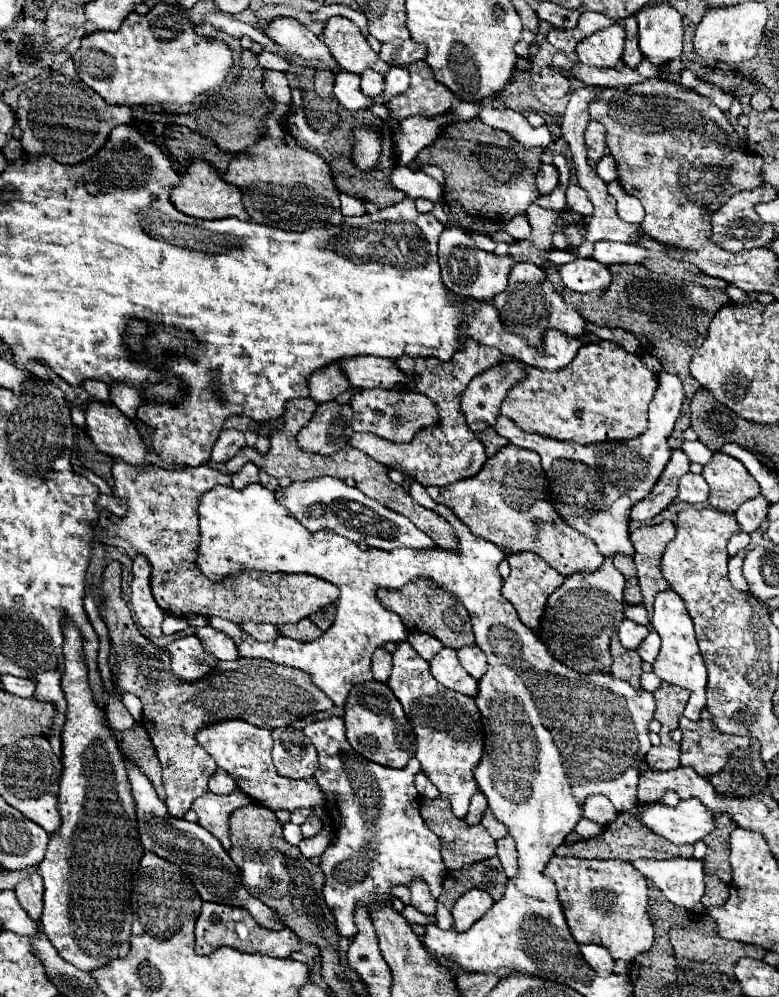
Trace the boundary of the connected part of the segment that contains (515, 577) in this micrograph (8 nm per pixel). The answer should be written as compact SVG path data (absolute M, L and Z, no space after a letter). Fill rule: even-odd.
M521 551L521 553L509 555L507 561L511 565L511 575L503 581L501 593L505 599L509 599L513 603L521 621L531 629L537 629L547 597L565 581L565 577L561 573L557 573L553 567L549 567L543 559L539 559L539 555L535 555L533 551Z

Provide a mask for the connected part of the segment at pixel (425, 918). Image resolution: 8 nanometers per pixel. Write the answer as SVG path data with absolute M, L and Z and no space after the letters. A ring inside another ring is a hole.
M407 905L401 915L407 919L409 925L429 925L429 923L435 923L435 919L437 919L435 915L423 915L421 911L417 911L411 905Z

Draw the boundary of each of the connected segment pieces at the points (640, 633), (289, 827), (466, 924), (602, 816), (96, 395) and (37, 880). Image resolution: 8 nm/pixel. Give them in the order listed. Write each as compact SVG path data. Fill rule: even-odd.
M623 619L617 633L619 633L619 641L625 649L637 649L641 645L641 641L647 637L649 629L639 623L631 623L629 619Z
M287 823L285 829L283 829L283 839L285 839L287 843L291 843L291 845L297 845L297 843L303 839L299 825L295 825L295 823Z
M471 889L467 891L453 907L453 919L455 931L467 931L477 919L481 919L491 907L493 907L493 899L491 895L487 895L487 891L483 889Z
M589 795L583 803L583 817L607 827L607 823L611 823L617 817L617 811L605 795Z
M85 381L83 383L83 389L97 401L101 403L111 403L111 393L109 393L109 385L103 383L103 381Z
M39 873L29 875L23 883L19 883L15 887L17 899L21 903L21 907L27 911L27 915L33 921L41 919L41 911L43 911L43 879Z

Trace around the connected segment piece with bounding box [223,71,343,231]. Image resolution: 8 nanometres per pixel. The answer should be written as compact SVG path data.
M267 71L263 89L275 101L275 109L265 121L267 133L257 145L241 151L229 163L223 179L227 177L227 183L241 189L247 213L255 223L271 225L283 231L307 231L341 225L343 213L339 207L339 189L329 163L321 155L299 147L289 131L279 127L279 119L287 113L291 103L291 91L285 73Z

